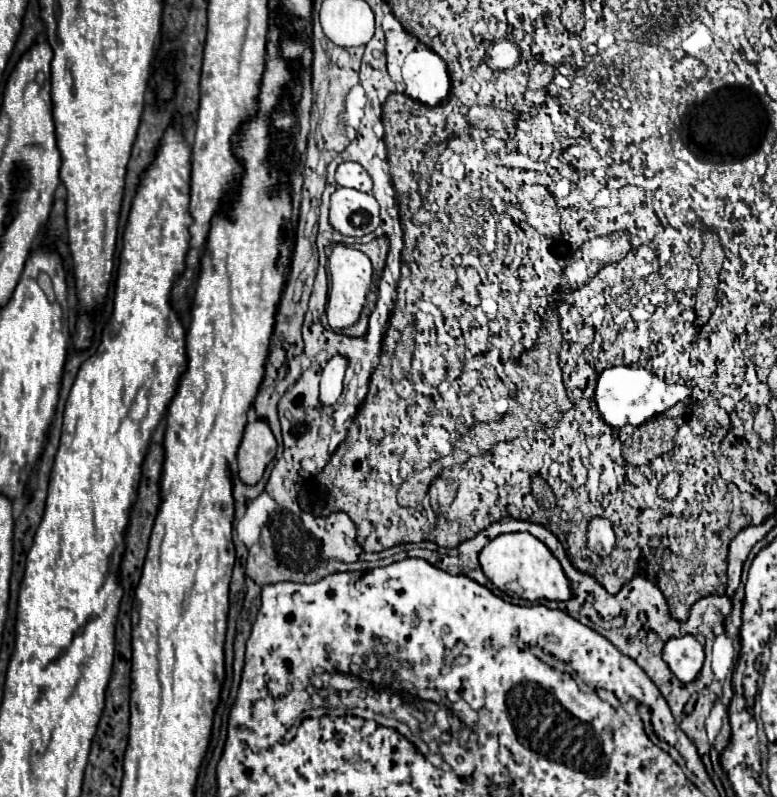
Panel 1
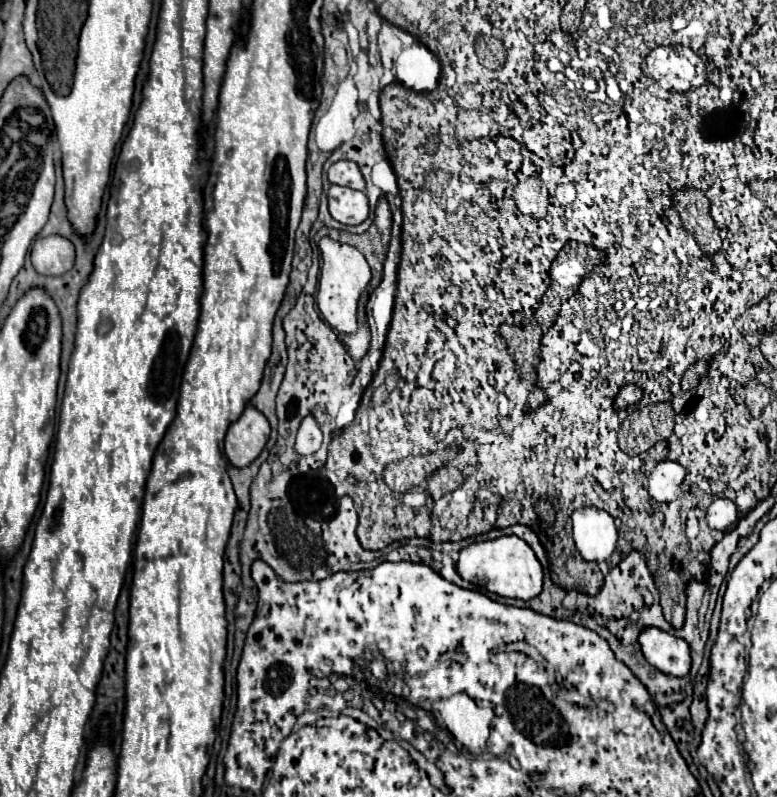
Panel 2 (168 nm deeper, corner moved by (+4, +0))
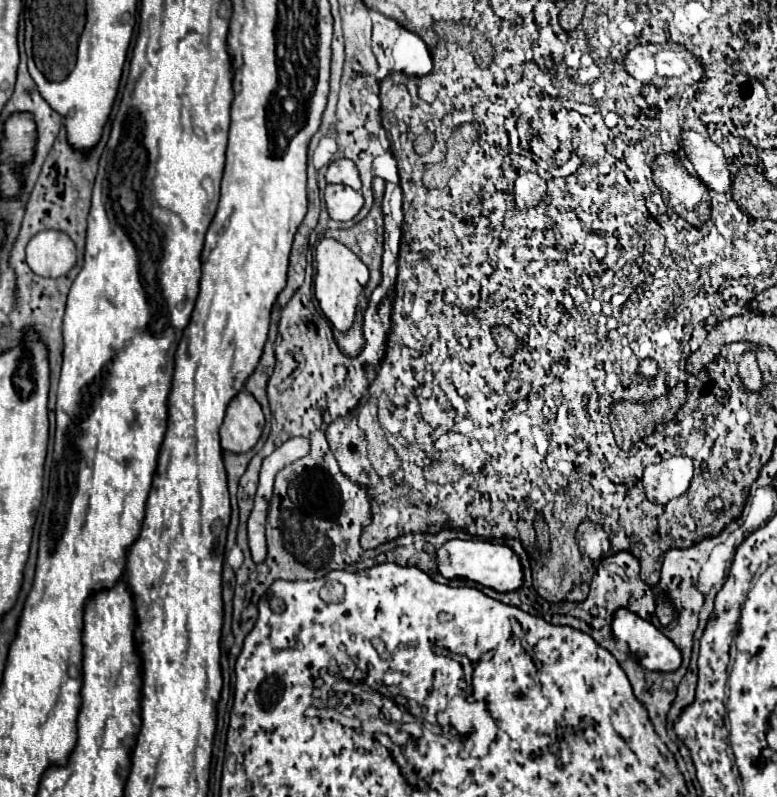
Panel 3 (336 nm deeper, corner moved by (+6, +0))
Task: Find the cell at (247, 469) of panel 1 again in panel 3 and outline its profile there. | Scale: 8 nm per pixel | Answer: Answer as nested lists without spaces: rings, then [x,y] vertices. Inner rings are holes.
[[[245,388],[229,402],[225,420],[221,426],[221,448],[227,452],[247,452],[255,446],[263,432],[263,410]]]

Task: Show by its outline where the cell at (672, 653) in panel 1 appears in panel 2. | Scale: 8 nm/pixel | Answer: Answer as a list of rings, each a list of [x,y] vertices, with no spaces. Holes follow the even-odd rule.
[[[647,628],[639,636],[643,656],[651,666],[669,676],[687,676],[691,670],[691,650],[683,638],[659,628]]]

